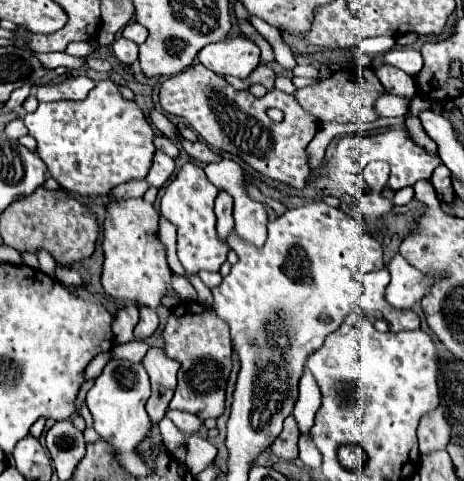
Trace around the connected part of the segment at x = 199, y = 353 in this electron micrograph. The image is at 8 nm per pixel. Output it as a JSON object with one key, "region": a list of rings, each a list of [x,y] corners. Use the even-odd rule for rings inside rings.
{"region":[[[183,301],[171,311],[163,329],[163,341],[165,355],[175,357],[181,363],[179,385],[169,409],[187,411],[197,415],[201,421],[209,417],[219,419],[225,411],[225,387],[233,367],[229,325],[225,325],[225,321],[221,321],[211,307],[205,307],[199,301]]]}

